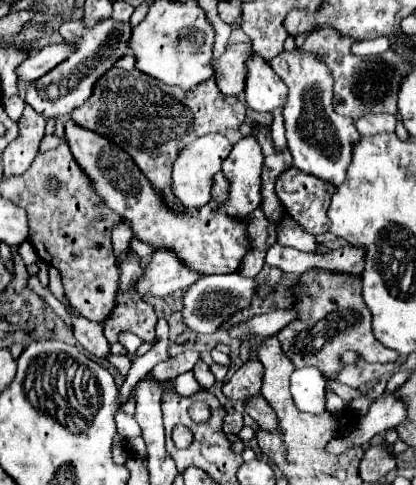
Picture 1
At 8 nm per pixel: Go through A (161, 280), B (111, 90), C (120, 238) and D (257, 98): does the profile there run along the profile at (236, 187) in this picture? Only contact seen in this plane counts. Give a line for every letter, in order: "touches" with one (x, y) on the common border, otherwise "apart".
A: apart
B: touches (239, 139)
C: apart
D: apart

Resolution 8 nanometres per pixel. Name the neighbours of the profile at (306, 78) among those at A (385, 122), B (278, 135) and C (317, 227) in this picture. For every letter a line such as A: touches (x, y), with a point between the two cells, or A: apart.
A: touches (357, 129)
B: touches (284, 128)
C: touches (314, 176)

